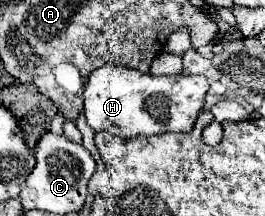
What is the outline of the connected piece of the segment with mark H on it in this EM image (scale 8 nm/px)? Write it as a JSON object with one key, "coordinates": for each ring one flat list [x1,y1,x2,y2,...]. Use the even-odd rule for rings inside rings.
{"coordinates":[[106,64,94,70,84,86,84,116,94,132,112,132,118,138,190,132,208,92,204,76,150,76,132,68]]}

